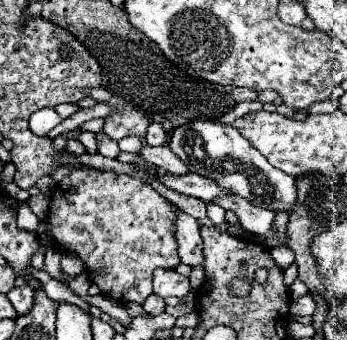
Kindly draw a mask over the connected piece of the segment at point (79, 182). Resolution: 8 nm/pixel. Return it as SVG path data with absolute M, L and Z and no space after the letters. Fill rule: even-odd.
M84 167L62 179L50 195L48 223L54 239L68 251L76 253L86 269L92 283L96 283L104 295L126 305L142 303L152 293L152 271L158 267L174 269L180 263L178 245L172 233L172 213L166 199L156 193L150 185L130 175L118 175L112 171L98 171Z

